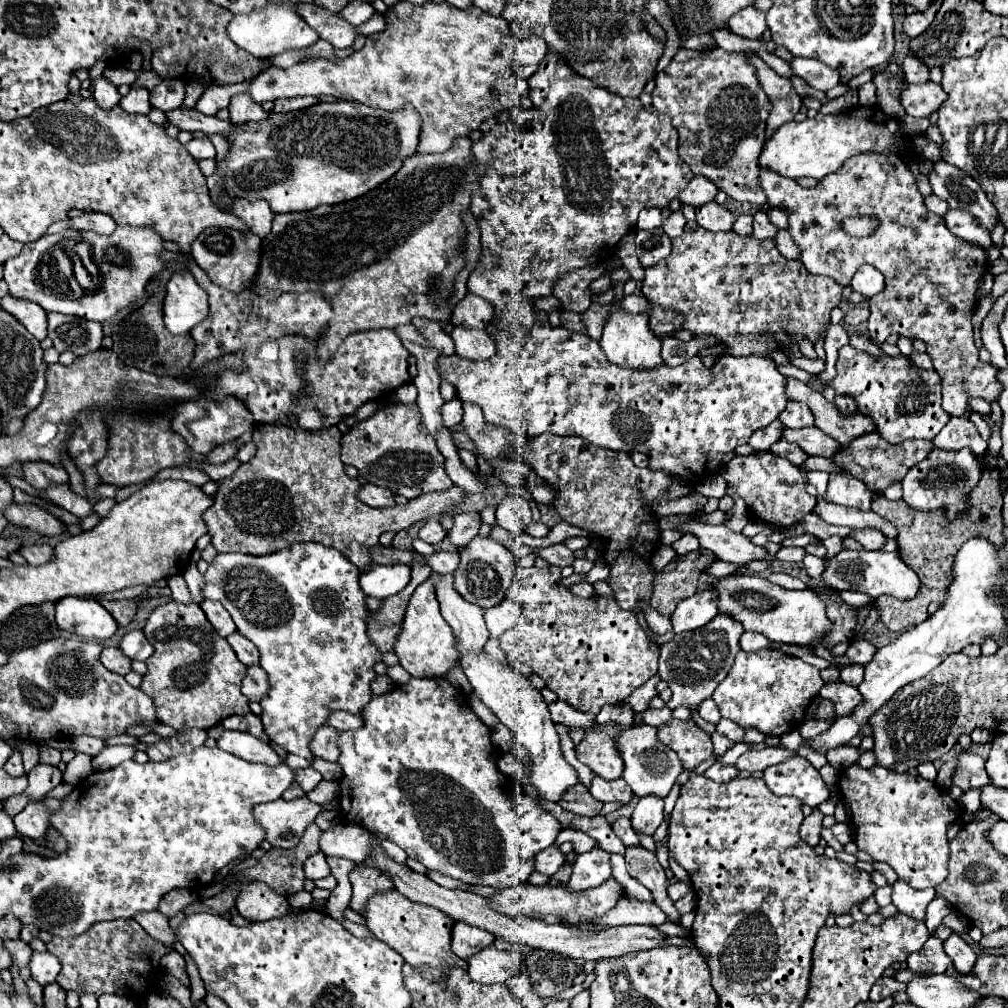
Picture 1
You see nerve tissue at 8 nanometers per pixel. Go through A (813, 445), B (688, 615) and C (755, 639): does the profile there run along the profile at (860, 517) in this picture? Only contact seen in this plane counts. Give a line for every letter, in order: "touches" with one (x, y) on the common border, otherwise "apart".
A: apart
B: apart
C: apart

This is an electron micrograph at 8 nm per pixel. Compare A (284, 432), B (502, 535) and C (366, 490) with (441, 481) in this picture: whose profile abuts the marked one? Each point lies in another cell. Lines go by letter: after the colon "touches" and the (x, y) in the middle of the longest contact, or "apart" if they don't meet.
A: touches (431, 491)
B: apart
C: touches (382, 487)

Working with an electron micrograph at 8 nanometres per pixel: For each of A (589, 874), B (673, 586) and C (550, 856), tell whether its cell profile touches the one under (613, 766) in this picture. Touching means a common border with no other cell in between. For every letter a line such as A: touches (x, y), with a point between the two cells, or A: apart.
A: apart
B: apart
C: apart

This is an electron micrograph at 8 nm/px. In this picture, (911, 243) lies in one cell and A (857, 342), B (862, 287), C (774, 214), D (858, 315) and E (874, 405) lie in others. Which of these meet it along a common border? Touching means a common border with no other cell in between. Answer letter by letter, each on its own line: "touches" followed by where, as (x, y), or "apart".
A: touches (871, 340)
B: touches (876, 269)
C: touches (785, 213)
D: touches (868, 316)
E: touches (941, 392)

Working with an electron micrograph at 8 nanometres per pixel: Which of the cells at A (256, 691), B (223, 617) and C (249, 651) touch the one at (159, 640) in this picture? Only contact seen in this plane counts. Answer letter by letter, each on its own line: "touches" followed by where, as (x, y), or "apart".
A: touches (241, 686)
B: touches (210, 622)
C: touches (235, 653)

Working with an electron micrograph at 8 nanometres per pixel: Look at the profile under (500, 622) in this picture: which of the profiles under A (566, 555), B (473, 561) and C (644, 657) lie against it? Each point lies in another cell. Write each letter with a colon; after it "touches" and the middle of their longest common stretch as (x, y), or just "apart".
A: apart
B: touches (494, 605)
C: touches (517, 617)

